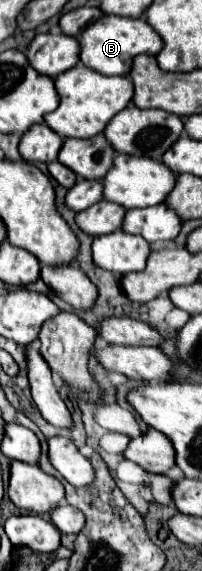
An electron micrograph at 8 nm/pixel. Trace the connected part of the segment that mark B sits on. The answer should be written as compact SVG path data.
M102 16L78 36L78 42L82 64L106 76L128 74L134 56L138 54L156 56L164 46L160 34L156 34L156 30L144 18L124 18L124 16Z

